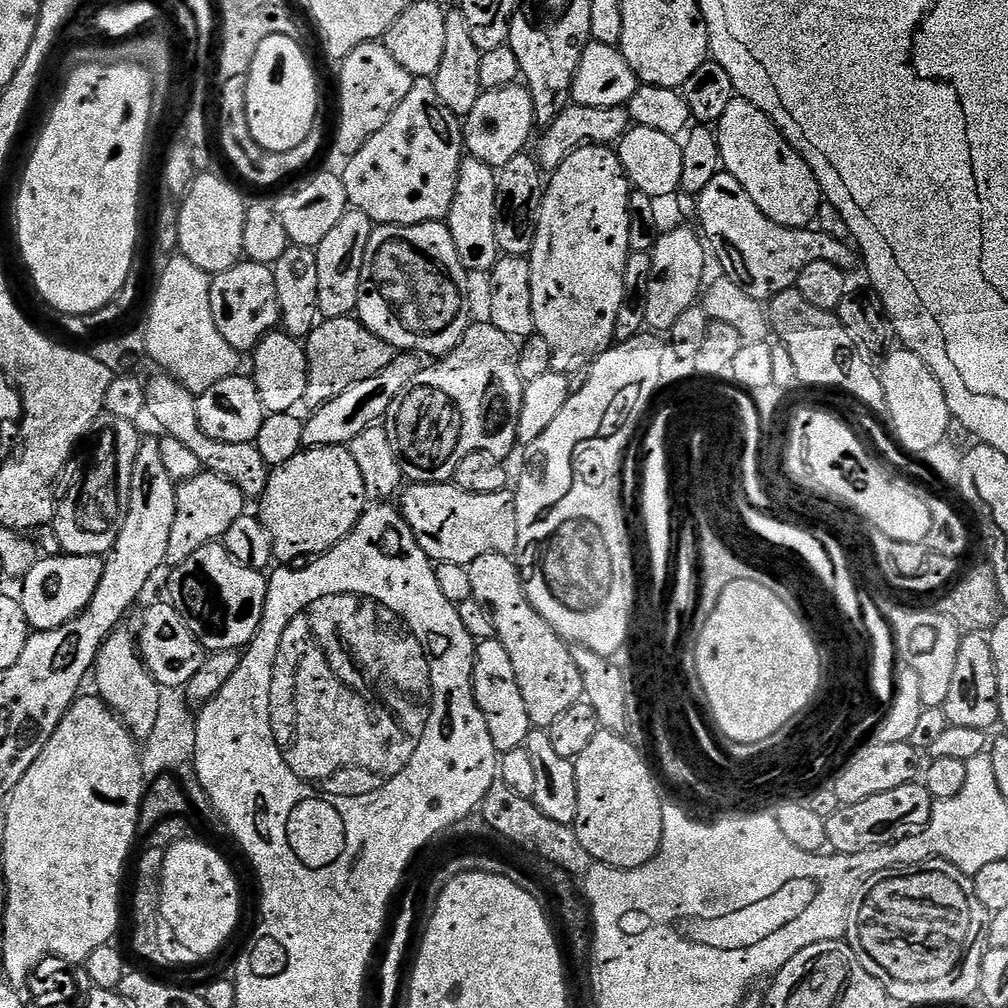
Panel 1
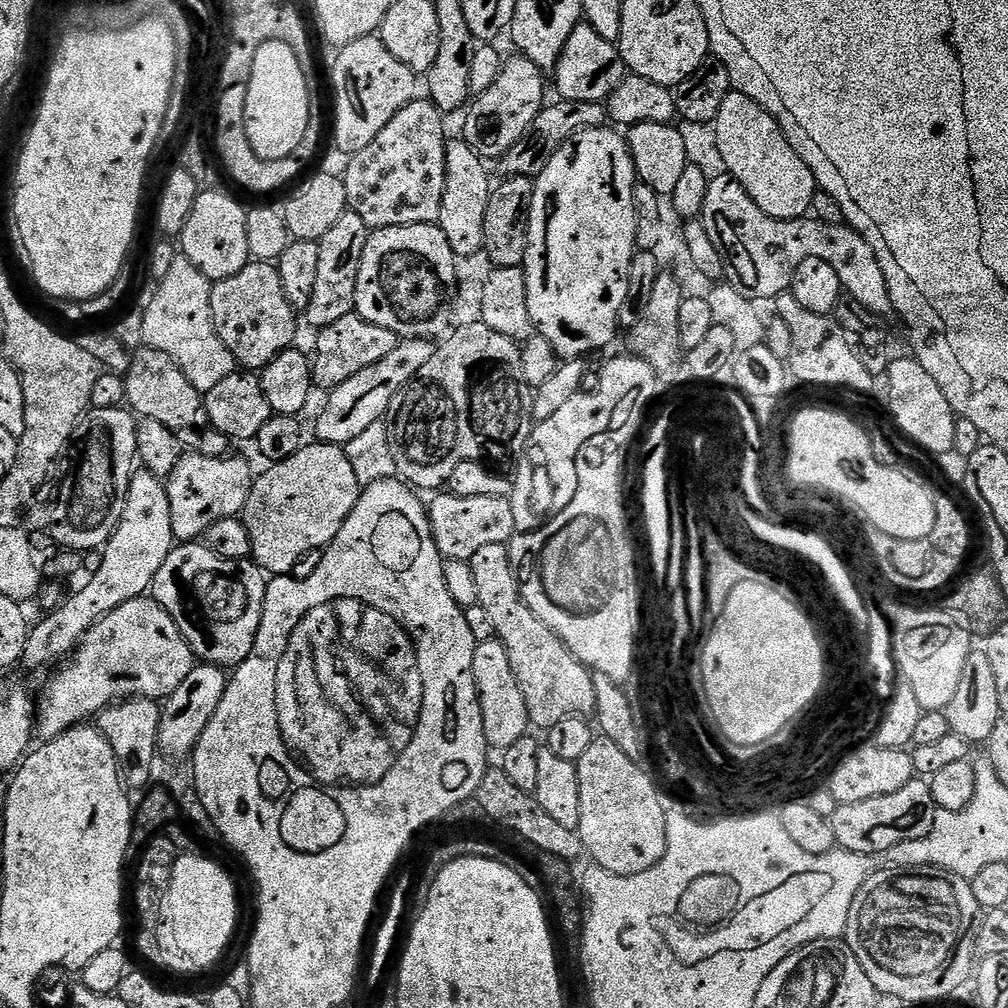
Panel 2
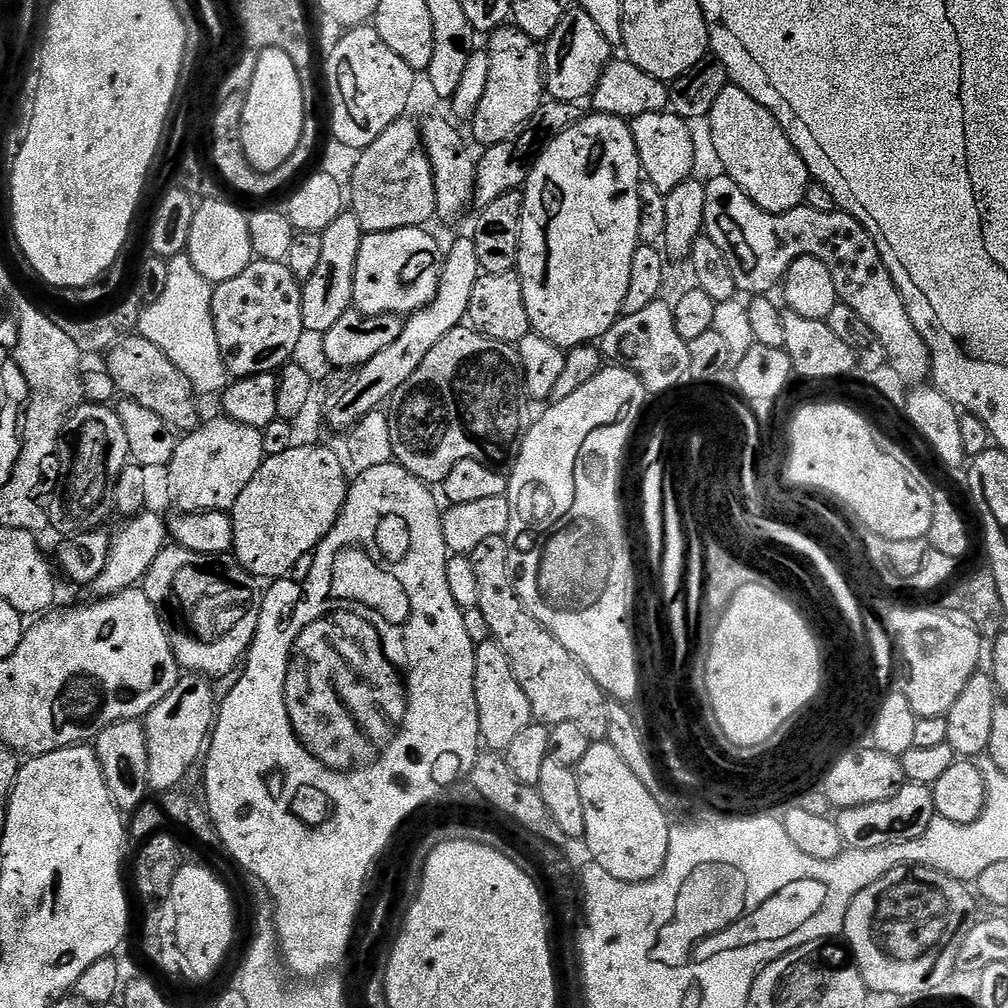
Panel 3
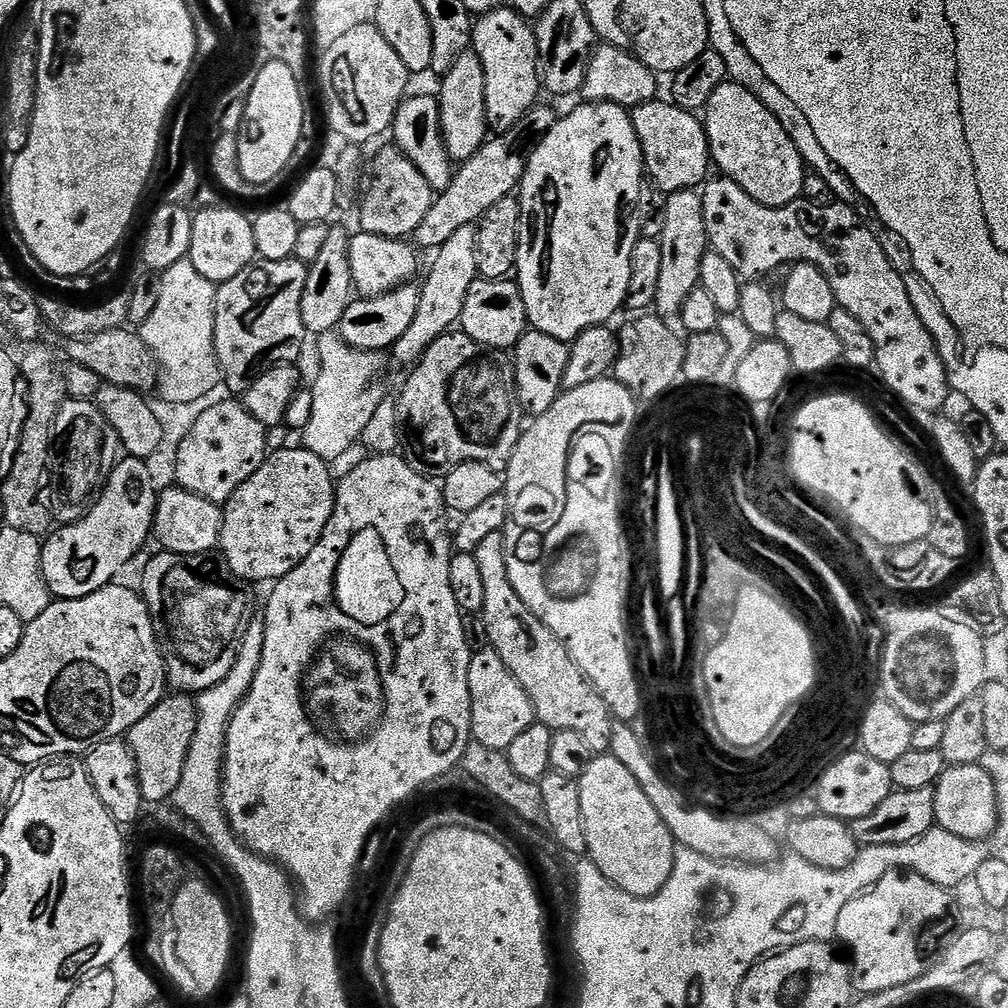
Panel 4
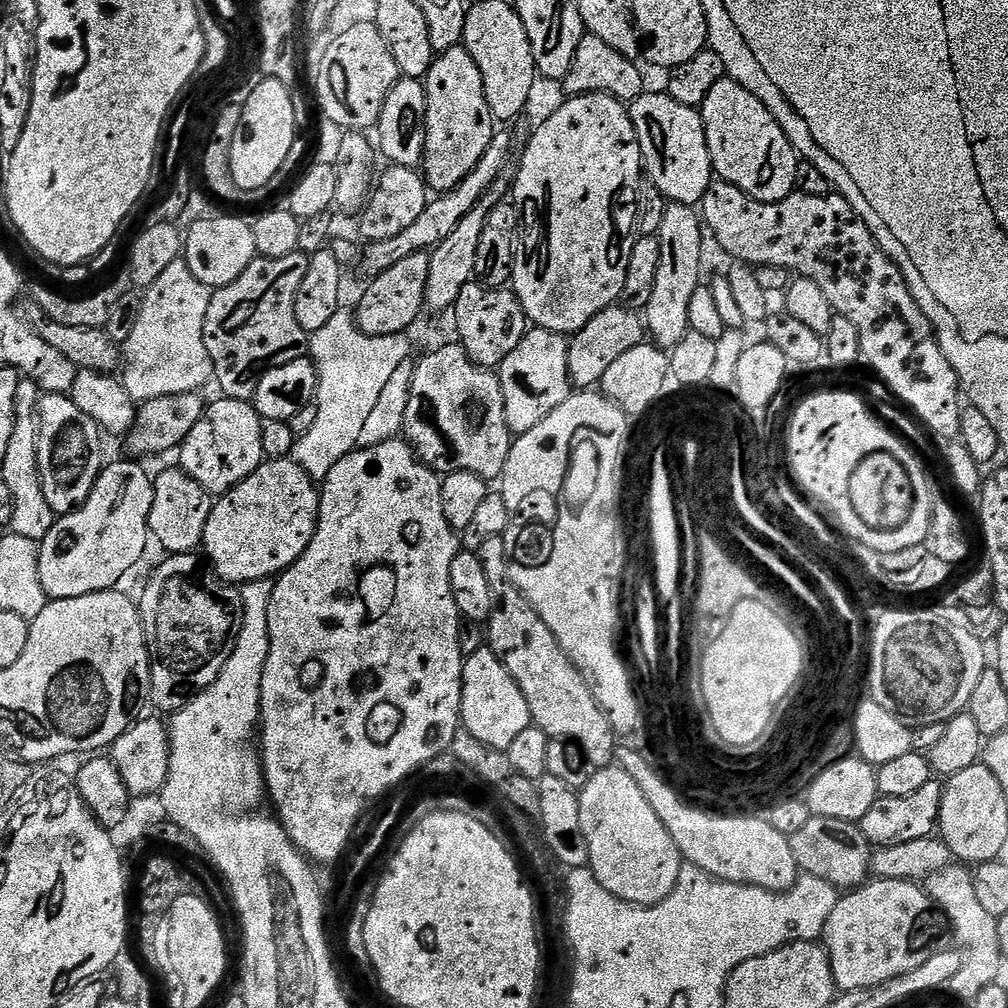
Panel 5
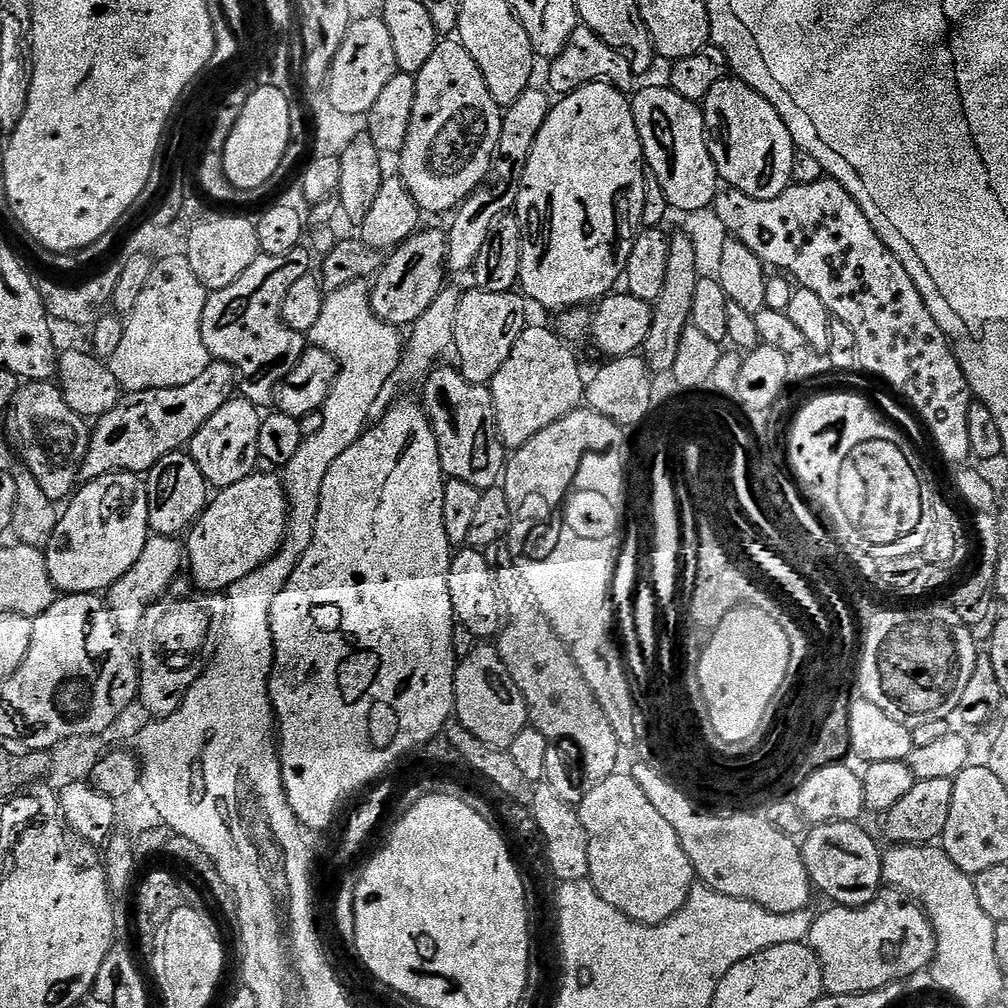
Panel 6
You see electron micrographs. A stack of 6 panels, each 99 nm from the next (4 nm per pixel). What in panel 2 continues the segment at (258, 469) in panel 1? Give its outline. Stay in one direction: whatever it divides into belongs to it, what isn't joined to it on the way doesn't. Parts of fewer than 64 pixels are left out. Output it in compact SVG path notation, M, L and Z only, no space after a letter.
M144 346L132 360L130 370L124 376L126 404L137 417L162 422L171 430L185 449L203 456L226 456L230 452L228 437L217 432L210 422L204 405L204 396L192 385L190 378L166 354Z

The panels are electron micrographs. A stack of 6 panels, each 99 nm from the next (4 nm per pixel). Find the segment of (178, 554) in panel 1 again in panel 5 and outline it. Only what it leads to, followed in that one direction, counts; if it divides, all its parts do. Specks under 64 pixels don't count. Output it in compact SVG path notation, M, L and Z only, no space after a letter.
M219 398L207 405L198 422L180 443L179 467L198 486L202 486L213 497L219 498L229 492L238 482L242 482L266 457L262 446L262 430L265 421L256 413L255 403L247 400Z

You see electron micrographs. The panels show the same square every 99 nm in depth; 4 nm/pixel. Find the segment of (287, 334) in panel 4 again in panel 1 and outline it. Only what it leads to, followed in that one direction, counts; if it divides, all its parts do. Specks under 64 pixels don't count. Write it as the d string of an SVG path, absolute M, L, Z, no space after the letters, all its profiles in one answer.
M245 259L230 270L215 273L210 286L210 314L214 314L218 334L222 334L236 352L251 353L265 335L281 327L278 290L274 286L271 267Z

